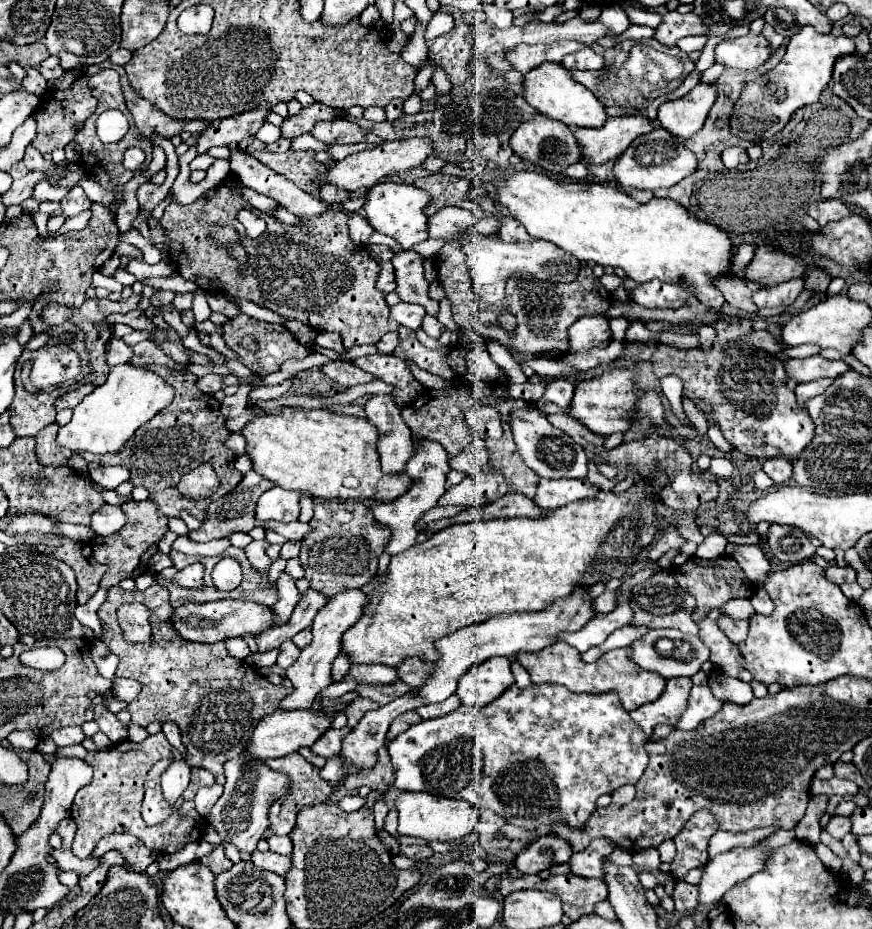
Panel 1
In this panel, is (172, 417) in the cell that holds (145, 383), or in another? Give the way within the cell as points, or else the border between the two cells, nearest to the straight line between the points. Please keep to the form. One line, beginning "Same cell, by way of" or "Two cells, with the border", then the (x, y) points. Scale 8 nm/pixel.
Two cells, with the border (134, 433), (139, 428), (142, 428), (142, 425), (145, 425), (150, 419), (157, 416), (158, 413), (167, 409), (175, 397), (174, 387), (149, 368)

